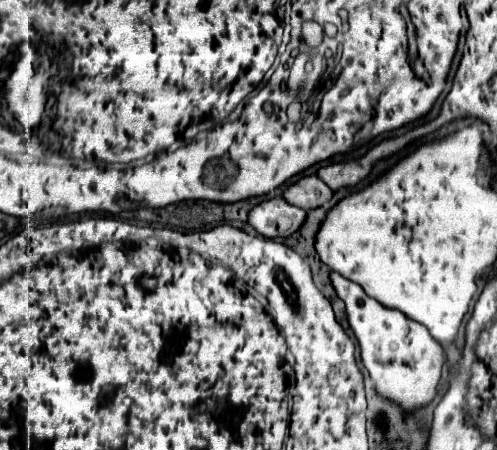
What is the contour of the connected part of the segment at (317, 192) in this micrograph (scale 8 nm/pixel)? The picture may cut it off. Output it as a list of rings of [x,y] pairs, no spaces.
[[[306,176],[306,178],[298,180],[296,184],[292,184],[290,188],[286,188],[286,192],[284,192],[284,198],[290,204],[296,204],[304,210],[318,208],[318,206],[330,202],[332,196],[334,196],[334,192],[318,176]]]

